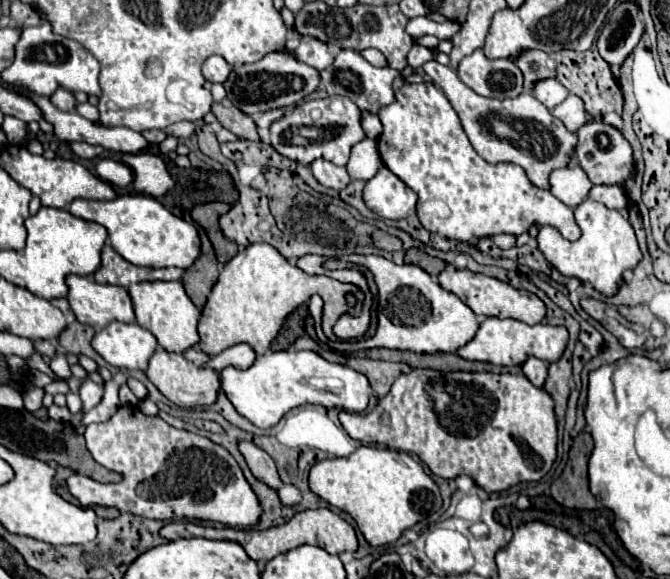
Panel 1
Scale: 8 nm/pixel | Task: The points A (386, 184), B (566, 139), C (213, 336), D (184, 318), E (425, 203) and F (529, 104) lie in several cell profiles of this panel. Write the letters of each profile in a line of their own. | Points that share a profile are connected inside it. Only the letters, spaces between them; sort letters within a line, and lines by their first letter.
A
B F
C
D
E

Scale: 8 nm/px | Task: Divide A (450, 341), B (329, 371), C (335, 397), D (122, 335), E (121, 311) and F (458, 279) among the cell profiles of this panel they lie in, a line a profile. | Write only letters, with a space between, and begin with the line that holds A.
A
B C
D
E
F

